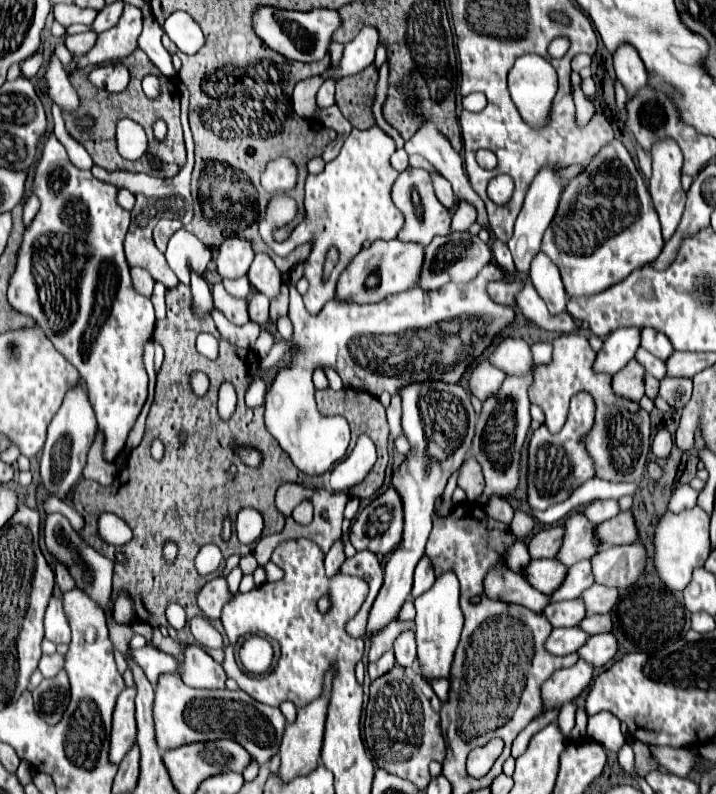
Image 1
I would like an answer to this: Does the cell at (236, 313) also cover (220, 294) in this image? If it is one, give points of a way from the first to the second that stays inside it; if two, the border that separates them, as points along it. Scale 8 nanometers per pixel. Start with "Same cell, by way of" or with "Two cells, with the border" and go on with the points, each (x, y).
Same cell, by way of (228, 304)

